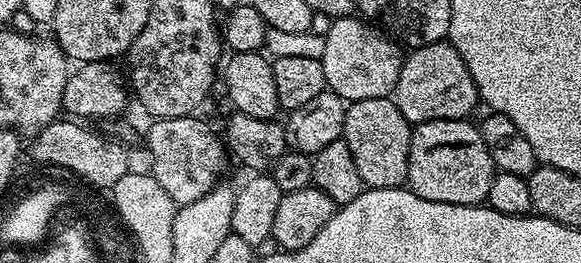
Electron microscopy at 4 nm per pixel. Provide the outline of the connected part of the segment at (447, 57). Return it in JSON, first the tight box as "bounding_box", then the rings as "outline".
{"bounding_box":[393,42,480,125],"outline":[[[449,42],[410,49],[404,55],[401,74],[393,93],[397,110],[411,125],[434,120],[461,120],[470,117],[475,104],[480,103],[479,91],[469,74],[469,66]]]}

